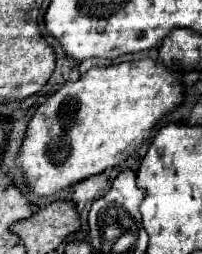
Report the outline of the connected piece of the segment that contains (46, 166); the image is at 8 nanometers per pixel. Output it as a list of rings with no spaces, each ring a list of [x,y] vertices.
[[[140,59],[110,67],[92,67],[78,81],[66,83],[62,89],[50,95],[48,101],[42,103],[32,115],[20,151],[16,155],[16,165],[22,169],[28,191],[36,197],[52,197],[78,181],[84,181],[124,163],[144,141],[150,139],[152,127],[168,111],[182,103],[182,85],[176,75],[178,71],[162,63]]]

